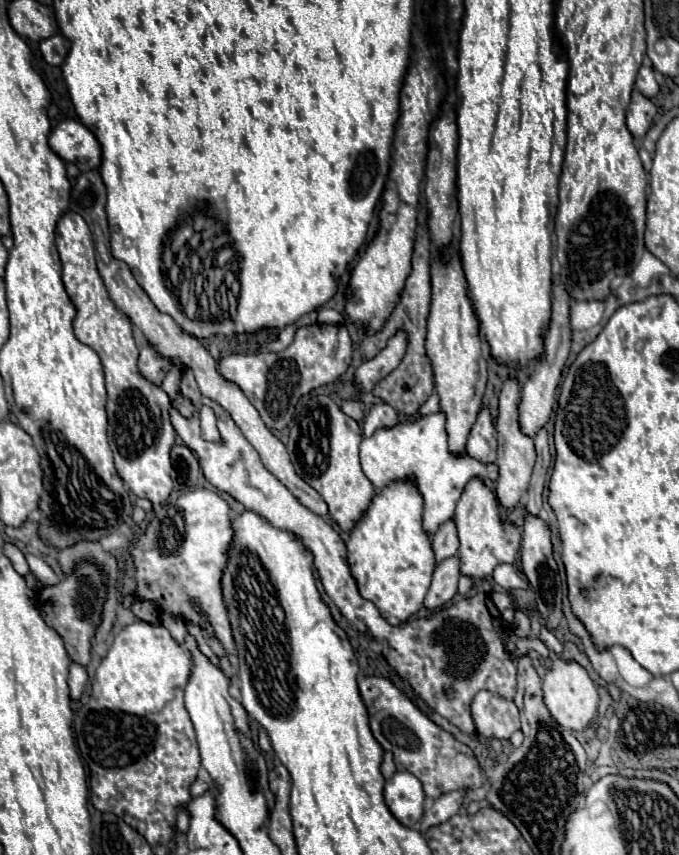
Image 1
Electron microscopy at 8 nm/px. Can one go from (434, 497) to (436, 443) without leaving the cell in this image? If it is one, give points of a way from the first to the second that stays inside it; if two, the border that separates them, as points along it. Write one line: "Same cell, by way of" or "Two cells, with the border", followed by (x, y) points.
Same cell, by way of (430, 493), (427, 453)

